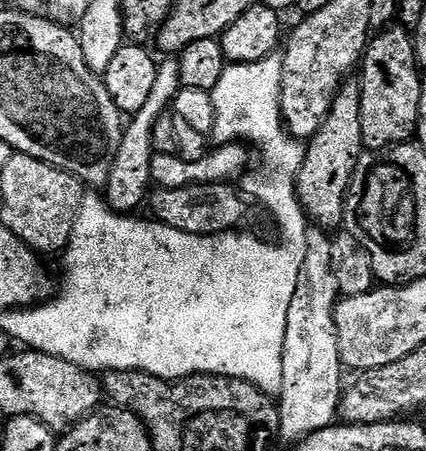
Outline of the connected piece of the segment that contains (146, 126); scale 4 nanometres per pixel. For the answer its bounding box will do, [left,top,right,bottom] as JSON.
[106,59,181,215]

